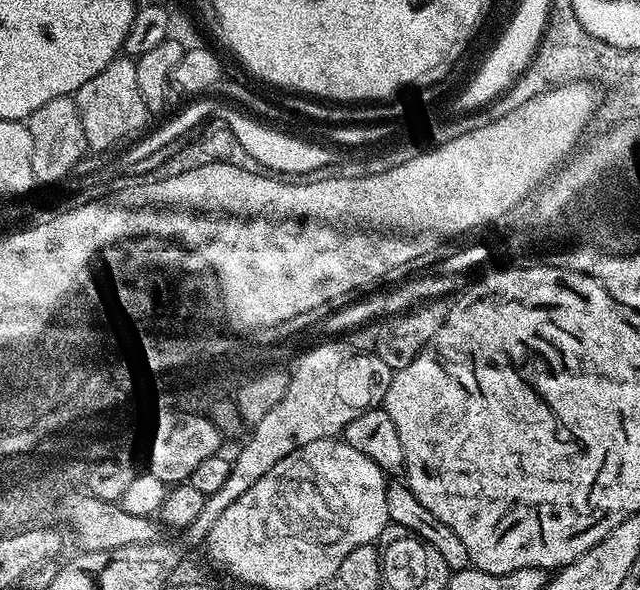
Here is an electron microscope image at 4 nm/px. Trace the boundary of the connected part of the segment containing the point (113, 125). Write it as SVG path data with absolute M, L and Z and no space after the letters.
M118 58L111 61L91 82L83 82L83 86L75 93L79 118L83 118L83 134L87 134L88 151L102 154L108 148L116 146L120 140L133 136L150 119L151 113L143 102L143 94L139 94L139 74L137 62L133 58Z

